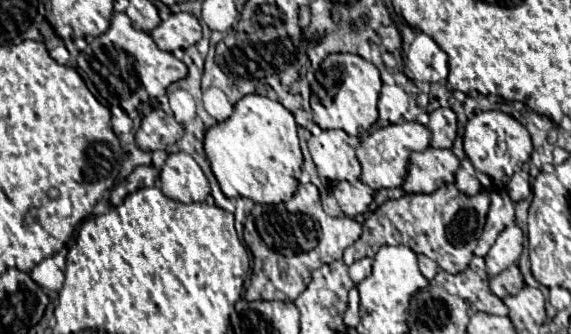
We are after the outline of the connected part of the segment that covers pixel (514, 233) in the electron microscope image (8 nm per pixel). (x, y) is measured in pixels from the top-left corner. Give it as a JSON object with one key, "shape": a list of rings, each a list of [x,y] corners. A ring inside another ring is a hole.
{"shape":[[[518,225],[506,227],[498,235],[498,239],[492,245],[492,249],[488,251],[488,255],[484,257],[486,273],[490,277],[494,277],[494,275],[502,273],[504,269],[508,269],[512,263],[516,263],[518,257],[522,255],[522,241],[524,241],[524,235]]]}

